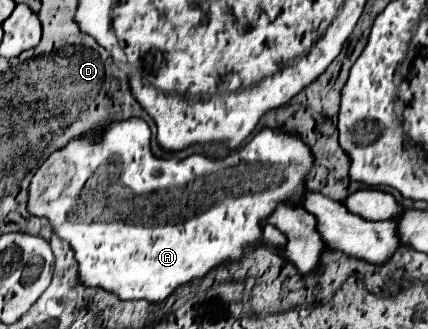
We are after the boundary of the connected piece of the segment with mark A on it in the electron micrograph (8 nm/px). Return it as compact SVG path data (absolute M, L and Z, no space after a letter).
M129 118L129 120L123 120L123 122L115 120L115 122L107 122L105 126L99 126L95 130L83 132L79 138L73 138L67 146L55 150L53 156L49 156L39 166L39 170L35 172L35 176L29 184L27 210L29 210L29 214L33 214L37 218L47 218L51 222L53 232L63 242L67 242L71 246L71 250L75 252L77 280L79 280L81 286L103 288L103 290L115 294L121 300L139 300L141 298L141 300L159 304L159 302L167 300L179 286L207 276L217 266L237 262L251 250L257 250L257 248L269 248L269 250L275 250L275 252L283 250L285 240L287 240L285 234L279 232L273 224L261 226L261 222L267 220L279 204L303 206L303 200L305 200L305 194L307 194L305 184L307 184L307 176L309 176L313 164L315 164L315 158L313 158L311 146L305 144L301 134L297 134L297 132L277 132L277 130L271 130L269 126L265 126L243 148L233 150L223 158L211 158L211 156L205 156L205 154L191 154L183 160L177 160L177 158L159 158L151 152L151 128L145 120L141 120L141 118Z

